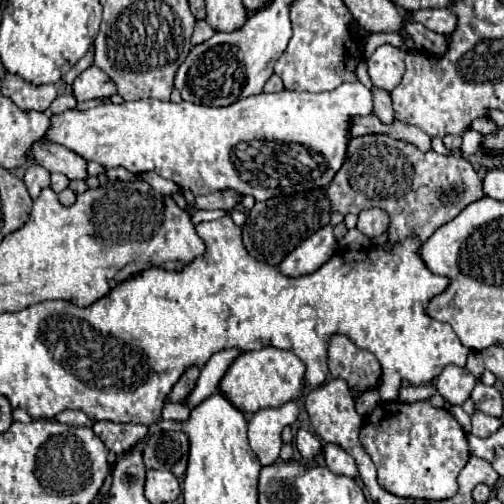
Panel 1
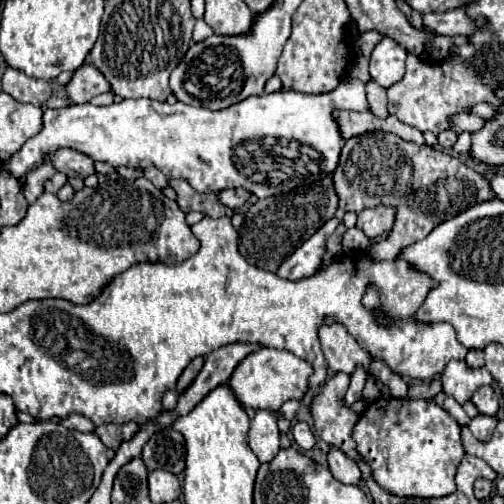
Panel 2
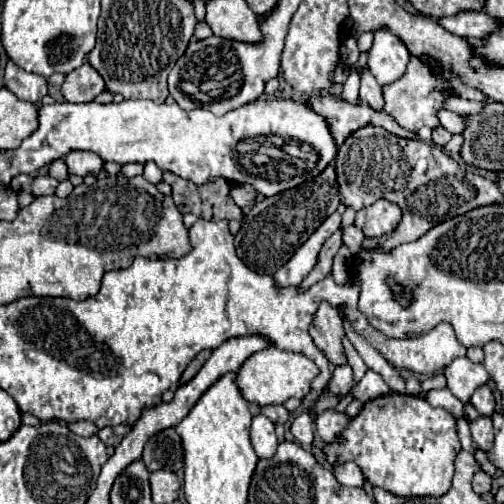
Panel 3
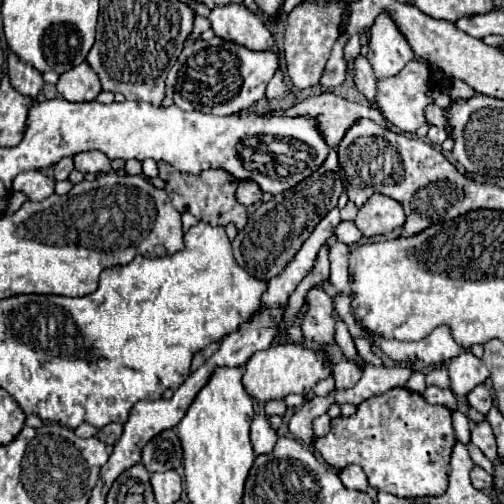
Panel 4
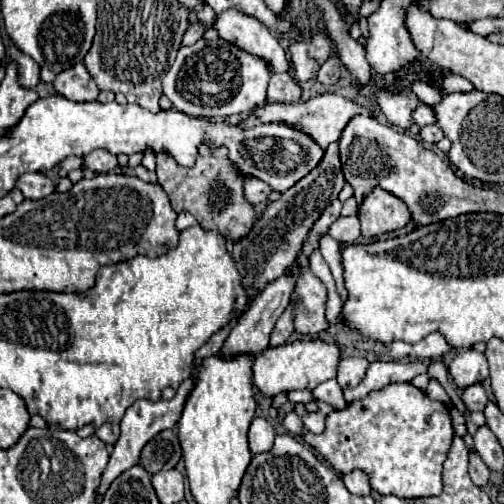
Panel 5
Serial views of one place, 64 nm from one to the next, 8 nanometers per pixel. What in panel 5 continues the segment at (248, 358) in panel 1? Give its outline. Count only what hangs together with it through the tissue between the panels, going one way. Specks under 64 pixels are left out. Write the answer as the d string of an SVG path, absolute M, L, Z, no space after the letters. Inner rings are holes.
M322 340L310 342L290 342L276 348L266 348L258 356L254 356L252 364L252 386L260 390L262 396L274 398L280 392L292 390L314 390L320 382L326 382L336 376L340 352L334 344Z

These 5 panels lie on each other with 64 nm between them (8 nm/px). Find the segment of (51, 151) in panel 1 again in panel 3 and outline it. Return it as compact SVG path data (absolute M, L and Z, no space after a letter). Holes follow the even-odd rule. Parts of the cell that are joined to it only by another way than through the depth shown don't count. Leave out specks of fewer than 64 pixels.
M72 150L64 156L64 162L68 166L68 174L86 176L86 174L100 174L102 172L102 160L94 152L78 152Z

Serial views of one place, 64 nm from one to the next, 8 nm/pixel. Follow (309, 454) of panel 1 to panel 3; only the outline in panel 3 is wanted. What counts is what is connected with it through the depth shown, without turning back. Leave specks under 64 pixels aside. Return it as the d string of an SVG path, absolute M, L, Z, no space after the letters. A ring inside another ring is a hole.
M304 412L300 416L296 416L296 420L290 426L292 436L296 438L296 442L300 442L302 446L310 446L314 440L314 432L312 432L312 414Z

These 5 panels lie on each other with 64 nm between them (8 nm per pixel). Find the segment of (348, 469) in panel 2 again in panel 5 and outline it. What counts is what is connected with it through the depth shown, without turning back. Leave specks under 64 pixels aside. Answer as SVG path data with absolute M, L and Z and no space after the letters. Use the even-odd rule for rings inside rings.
M352 470L352 472L344 474L342 480L344 480L346 488L348 488L352 494L362 494L362 496L366 496L366 494L370 494L370 490L372 490L372 488L370 488L370 482L368 482L368 476L366 476L362 470Z

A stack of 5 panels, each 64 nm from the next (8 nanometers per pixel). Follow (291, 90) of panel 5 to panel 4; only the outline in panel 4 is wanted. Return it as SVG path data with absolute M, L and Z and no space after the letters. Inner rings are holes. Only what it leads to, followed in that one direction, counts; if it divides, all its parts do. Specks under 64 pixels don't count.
M274 74L274 78L268 82L268 88L266 88L266 98L272 100L272 98L280 98L284 94L284 82L282 82L282 74Z

